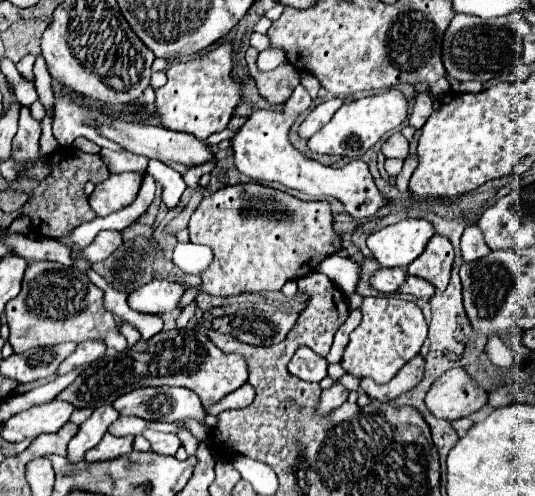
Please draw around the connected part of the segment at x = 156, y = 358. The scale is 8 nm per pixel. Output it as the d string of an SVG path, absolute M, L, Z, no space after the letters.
M185 328L159 332L151 340L141 340L135 346L125 348L123 352L111 352L103 356L101 362L91 364L83 374L77 376L73 384L69 384L55 398L65 400L75 408L95 410L101 404L113 404L119 396L135 388L167 384L185 386L201 398L203 406L211 406L235 388L241 388L247 382L247 376L249 370L241 354L225 354L201 330Z

